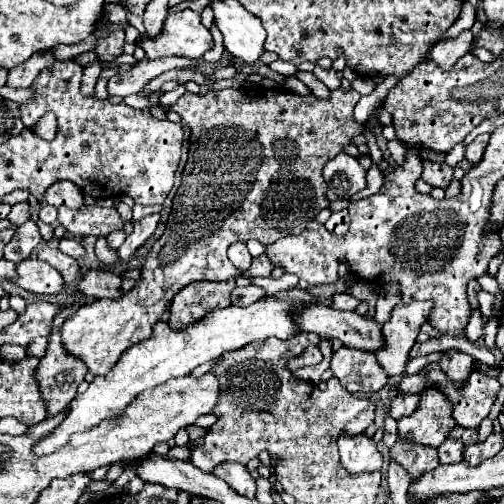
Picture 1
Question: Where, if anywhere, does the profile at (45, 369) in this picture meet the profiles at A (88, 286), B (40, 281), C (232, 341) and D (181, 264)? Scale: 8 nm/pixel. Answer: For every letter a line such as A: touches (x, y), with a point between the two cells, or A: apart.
A: apart
B: apart
C: touches (70, 403)
D: touches (71, 354)

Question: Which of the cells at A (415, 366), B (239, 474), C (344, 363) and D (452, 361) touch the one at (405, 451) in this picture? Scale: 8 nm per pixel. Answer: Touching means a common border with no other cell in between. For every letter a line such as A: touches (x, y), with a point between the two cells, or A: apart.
A: apart
B: apart
C: apart
D: apart

